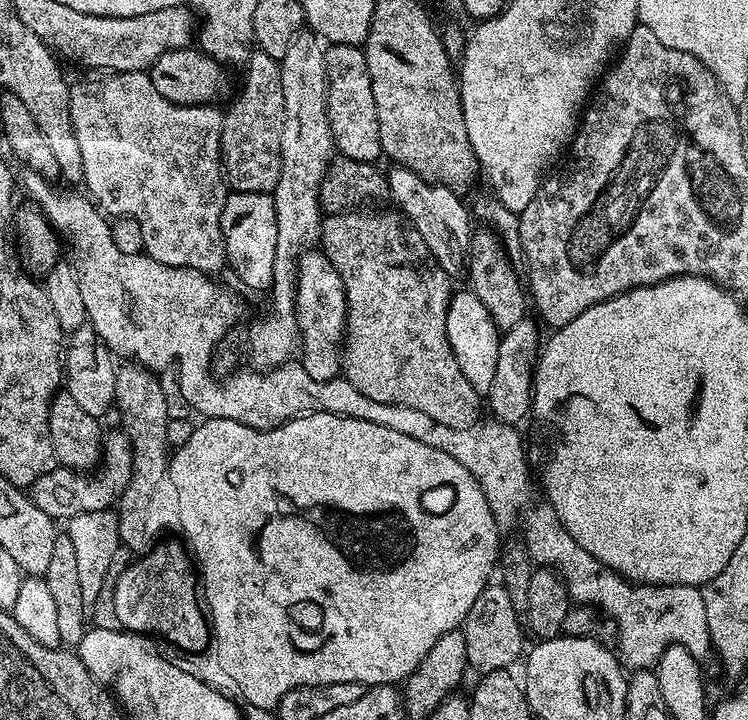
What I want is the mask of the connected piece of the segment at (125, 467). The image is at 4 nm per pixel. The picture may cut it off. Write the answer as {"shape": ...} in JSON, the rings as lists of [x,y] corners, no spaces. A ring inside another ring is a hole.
{"shape":[[[116,430],[111,433],[109,431],[105,435],[102,467],[92,475],[57,466],[54,470],[39,476],[32,484],[30,489],[32,501],[36,503],[38,510],[42,510],[57,522],[67,522],[73,516],[87,512],[109,511],[119,501],[132,477],[132,447],[125,432]],[[96,474],[97,476],[92,476]]]}

